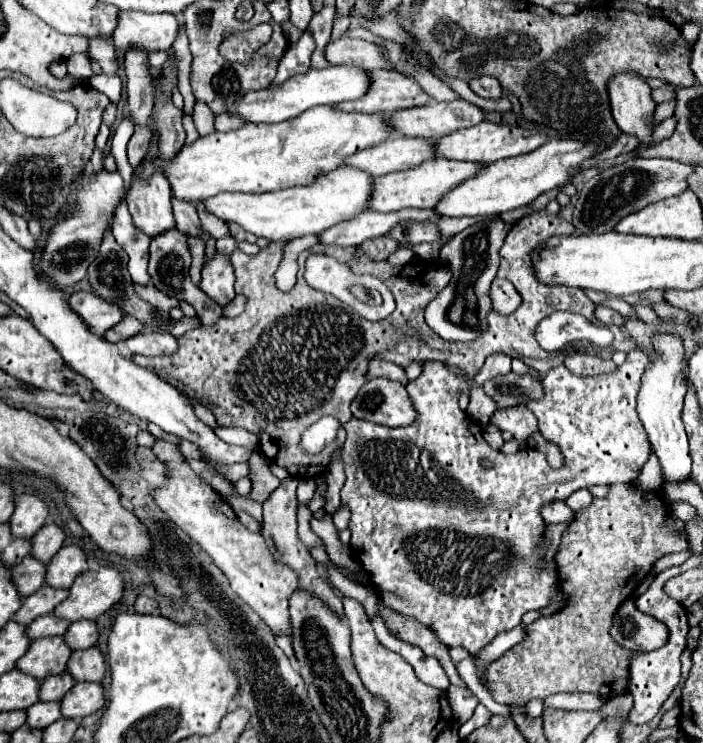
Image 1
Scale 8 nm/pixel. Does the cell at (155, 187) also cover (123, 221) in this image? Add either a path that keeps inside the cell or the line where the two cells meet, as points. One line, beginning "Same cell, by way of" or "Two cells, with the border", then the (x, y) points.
Two cells, with the border (125, 201), (128, 203), (129, 213), (132, 214), (134, 228), (137, 229), (138, 232), (145, 233), (147, 237), (151, 237)

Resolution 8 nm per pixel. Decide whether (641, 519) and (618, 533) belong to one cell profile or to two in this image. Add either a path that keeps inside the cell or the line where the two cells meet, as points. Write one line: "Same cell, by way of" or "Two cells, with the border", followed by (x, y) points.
Same cell, by way of (629, 515)

